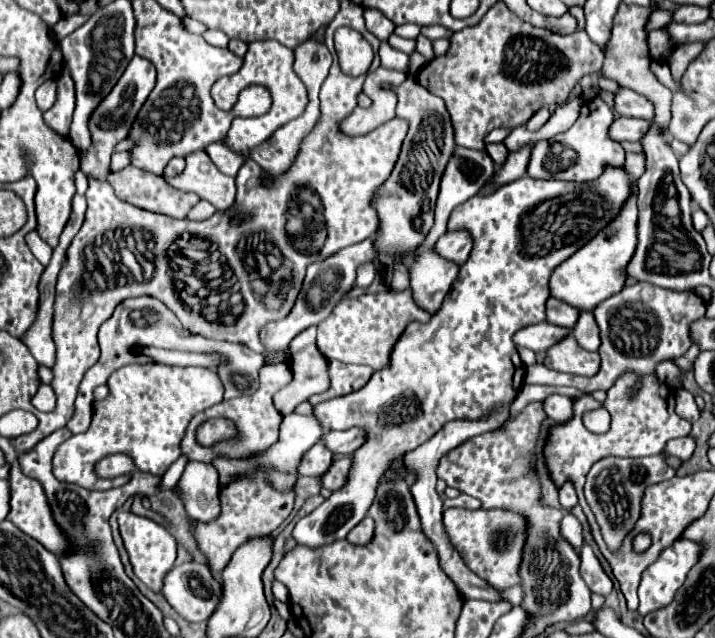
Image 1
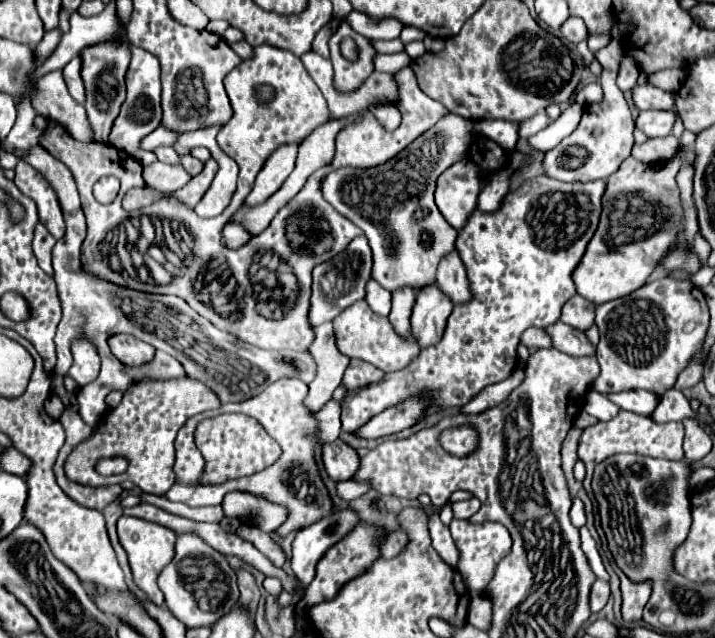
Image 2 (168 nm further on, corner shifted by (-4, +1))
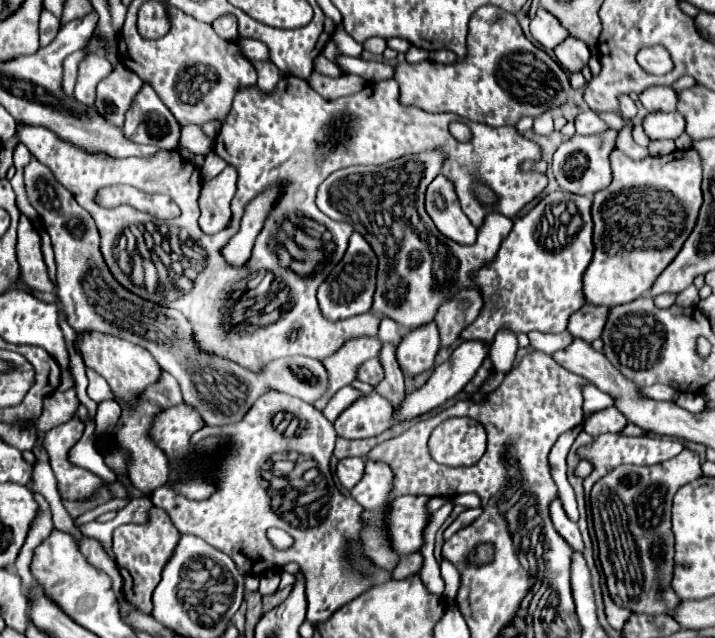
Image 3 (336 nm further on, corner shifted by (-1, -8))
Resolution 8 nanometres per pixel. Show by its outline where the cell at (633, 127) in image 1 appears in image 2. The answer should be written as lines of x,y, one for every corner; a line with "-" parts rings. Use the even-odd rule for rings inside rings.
641,111
635,119
635,127
647,137
667,137
675,123
673,111

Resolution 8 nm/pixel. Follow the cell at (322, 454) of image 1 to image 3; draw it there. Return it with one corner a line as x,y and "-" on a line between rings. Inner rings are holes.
344,458
338,462
336,474
338,474
342,486
350,490
364,476
364,460
362,458

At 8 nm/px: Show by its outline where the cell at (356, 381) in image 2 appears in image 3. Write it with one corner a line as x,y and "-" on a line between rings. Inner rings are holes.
372,358
366,364
362,364
362,368
358,370
358,380
368,382
372,386
376,386
380,380
384,378
384,368
380,364
380,358

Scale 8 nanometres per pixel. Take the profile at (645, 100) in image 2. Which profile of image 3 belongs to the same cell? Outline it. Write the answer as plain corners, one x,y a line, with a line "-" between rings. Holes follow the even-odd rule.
670,86
648,88
640,94
640,102
648,112
674,112
678,104
678,94

